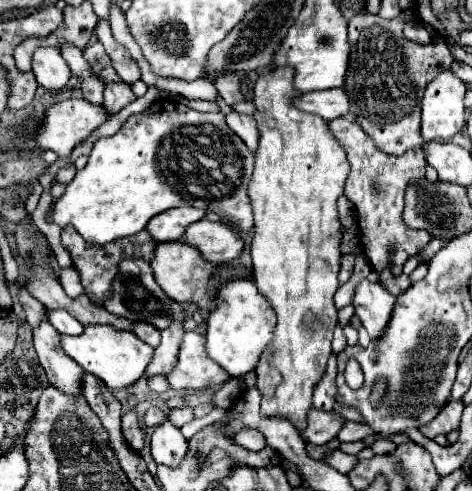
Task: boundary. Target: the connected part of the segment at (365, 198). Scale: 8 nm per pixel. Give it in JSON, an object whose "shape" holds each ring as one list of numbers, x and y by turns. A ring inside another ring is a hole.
{"shape":[[344,117,330,121,330,129,334,137,340,141,340,145,346,149,346,155,352,167,346,179,344,195,354,203,360,244,364,255,368,257,370,267,380,275,386,267,388,247,394,245,396,251,394,251,392,275,398,277,402,275,402,265,406,263,406,259,420,253,420,249,424,249,424,245,428,245,428,241,432,239,426,231,414,231,402,221,406,185,414,179,424,177,424,169,426,169,424,151,422,147,416,147,416,149,408,149,404,155,382,153,376,147,376,143,360,129,360,125]]}

